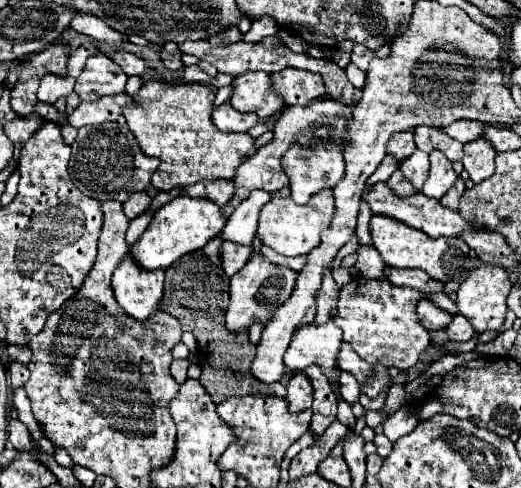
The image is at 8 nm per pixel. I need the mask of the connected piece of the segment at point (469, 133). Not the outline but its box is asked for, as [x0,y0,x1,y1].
[440,119,482,143]

